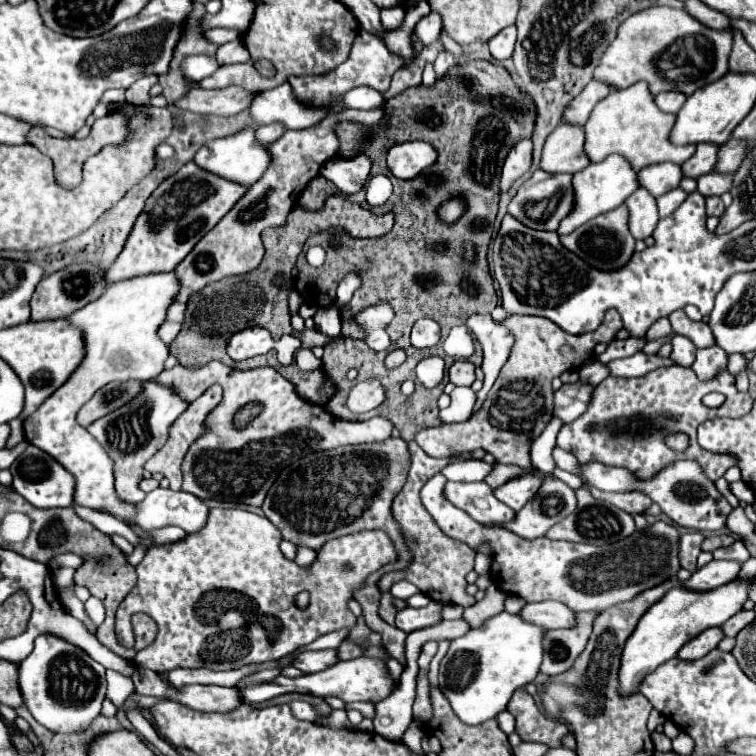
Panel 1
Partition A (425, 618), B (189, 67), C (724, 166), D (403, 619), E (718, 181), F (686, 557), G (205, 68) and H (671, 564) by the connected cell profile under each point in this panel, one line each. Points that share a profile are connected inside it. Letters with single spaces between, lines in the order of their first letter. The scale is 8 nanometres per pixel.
A D
B G
C
E
F
H

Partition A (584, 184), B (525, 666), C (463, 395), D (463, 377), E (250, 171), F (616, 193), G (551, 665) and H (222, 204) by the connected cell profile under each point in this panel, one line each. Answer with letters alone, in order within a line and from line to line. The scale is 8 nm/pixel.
A F
B
C
D
E
G
H

